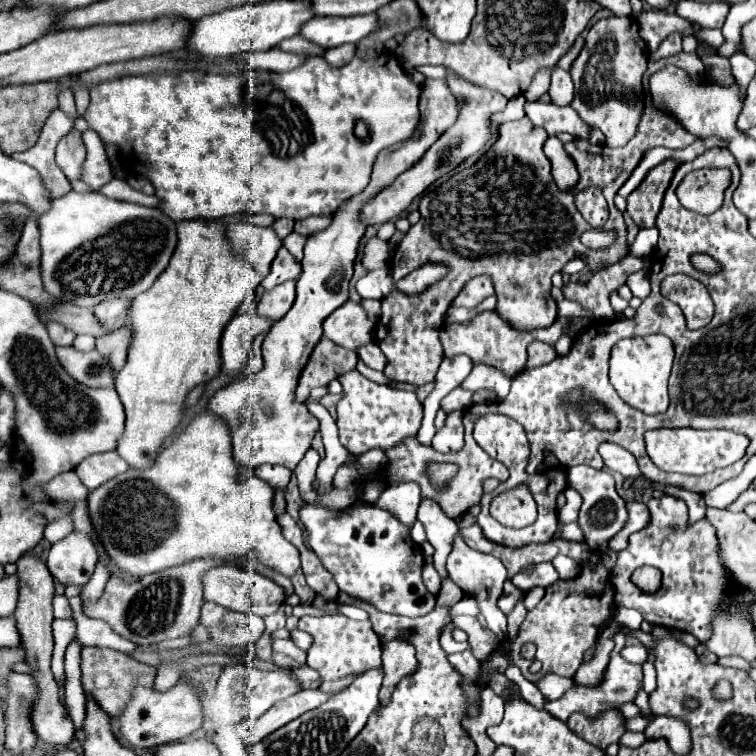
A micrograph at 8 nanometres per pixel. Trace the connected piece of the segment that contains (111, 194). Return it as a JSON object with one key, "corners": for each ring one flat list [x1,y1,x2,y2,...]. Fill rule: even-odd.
{"corners":[[112,178,108,184,104,184,100,188,100,192,108,198,116,198,116,200,124,200,124,202,134,202,134,204,142,204,142,206,158,206,158,198,156,196,144,196,142,192,134,190,126,178]]}

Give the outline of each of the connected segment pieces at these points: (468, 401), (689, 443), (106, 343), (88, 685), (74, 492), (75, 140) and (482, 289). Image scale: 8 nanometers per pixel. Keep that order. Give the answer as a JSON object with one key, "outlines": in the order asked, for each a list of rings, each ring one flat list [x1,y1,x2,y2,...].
{"outlines":[[[456,388,456,392,452,392,452,394,448,394,442,402,440,402,440,406,442,406,442,410,446,412,446,414,450,414,450,412,454,412,454,410,464,410,464,408,470,408,472,406,472,394,470,392,466,392,466,390,462,390,462,388]],[[656,428,644,434,650,460,664,472,708,474,738,462,750,444,748,436,730,430,696,430,696,428]],[[118,328,116,332,110,332,110,336,102,336,96,340,96,350,106,356,116,368,116,372,126,364,126,354,130,346,130,330,128,328]],[[82,648,82,686,88,694,94,696,94,700,100,704,100,708,110,716,120,716,124,706,130,702,134,688,140,686,140,684,152,686,154,678,156,678,156,668,134,660,130,654,124,654,124,652,118,652,118,650,108,650,108,648]],[[66,472,56,478,52,478,48,484,44,484,44,490,58,500,84,500,88,496,88,488,80,482,76,472]],[[70,130,56,148,56,162,64,170,68,180,78,180,80,178,80,168,84,164,86,148,82,142,82,136,78,130]],[[482,274,482,276,474,276,466,286,464,290,468,292,460,292,454,300,452,306,464,306,464,308,476,308,484,298,488,298,492,292,494,292,494,286,492,286,492,280,490,276]]]}

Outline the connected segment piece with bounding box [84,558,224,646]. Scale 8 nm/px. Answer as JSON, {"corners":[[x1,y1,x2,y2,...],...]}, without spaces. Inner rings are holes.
{"corners":[[200,558,162,570,158,574,148,574,140,580,122,580,122,576,110,576,100,600,94,604,84,604,84,614,108,622,116,634,138,646,190,636,198,626,200,608,204,604,202,576,206,570,220,566,222,562,224,560]]}

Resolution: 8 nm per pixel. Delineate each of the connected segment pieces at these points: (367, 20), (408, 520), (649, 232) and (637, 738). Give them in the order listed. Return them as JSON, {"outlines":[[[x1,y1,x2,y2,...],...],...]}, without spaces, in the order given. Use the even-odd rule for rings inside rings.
{"outlines":[[[376,14,366,16,316,16,316,20,304,24,304,32,300,36,308,36,308,40,316,40,316,44,324,44,324,48,334,48,346,42,360,42,368,34,380,28]],[[400,482,386,488,374,504,380,504,380,508,390,508,390,512,396,512,396,516,400,516,404,524,412,526,416,522,420,500,420,486,416,482]],[[644,228,638,232,638,238,632,244,632,252,634,256,650,256,656,250,656,242,658,242,658,228]],[[624,732,624,736,620,738,620,744,624,746,630,746,630,748,638,748,646,742,648,738,642,734,642,732]]]}

